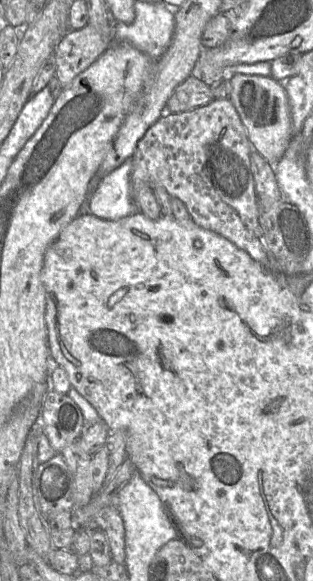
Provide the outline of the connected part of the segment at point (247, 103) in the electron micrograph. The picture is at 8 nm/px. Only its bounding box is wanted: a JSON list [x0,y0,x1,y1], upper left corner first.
[228,74,292,164]

